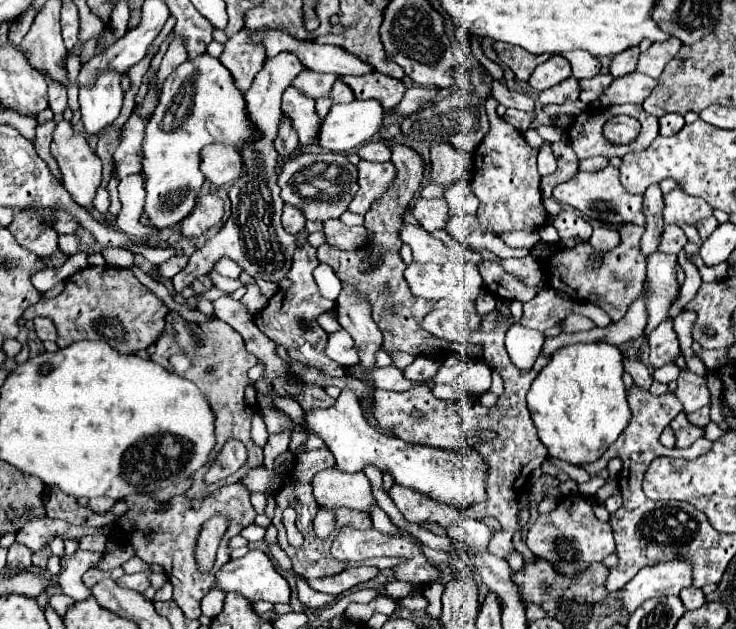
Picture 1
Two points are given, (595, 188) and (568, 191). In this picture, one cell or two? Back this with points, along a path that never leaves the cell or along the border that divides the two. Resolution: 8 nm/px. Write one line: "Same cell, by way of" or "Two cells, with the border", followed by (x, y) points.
Same cell, by way of (582, 193)

